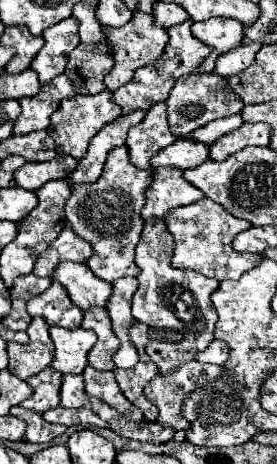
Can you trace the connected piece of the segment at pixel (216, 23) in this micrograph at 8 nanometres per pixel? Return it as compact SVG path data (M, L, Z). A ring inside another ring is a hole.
M212 17L203 22L193 22L191 32L195 38L199 38L203 44L209 44L215 48L213 56L209 56L203 62L203 68L199 72L213 72L217 56L229 52L231 48L241 44L243 38L243 24L239 21L226 17Z

